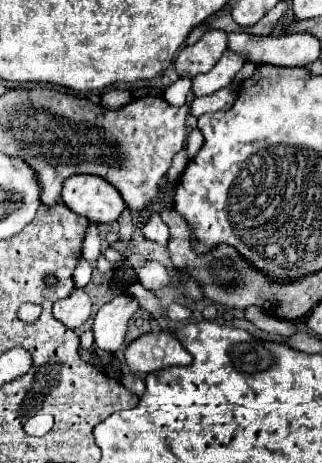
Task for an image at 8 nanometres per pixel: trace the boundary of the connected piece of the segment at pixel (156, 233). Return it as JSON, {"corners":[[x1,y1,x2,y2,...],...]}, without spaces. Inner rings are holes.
{"corners":[[150,214,150,216,148,216,148,220,146,220,144,226,142,226,142,236,144,236,146,240,156,242,156,244,162,244,162,246,168,244,168,238,170,238,168,226,162,222,160,214]]}

